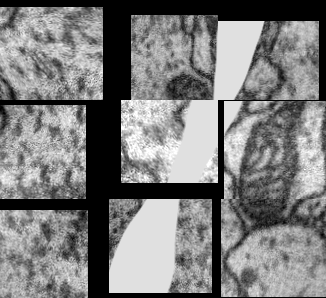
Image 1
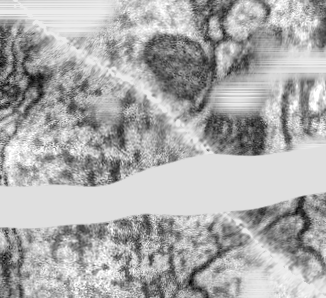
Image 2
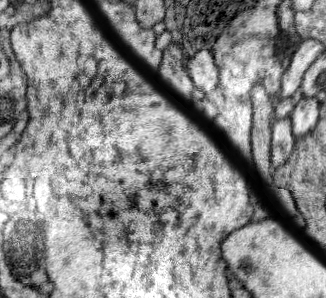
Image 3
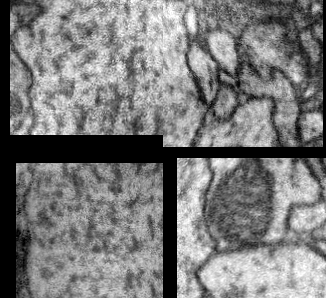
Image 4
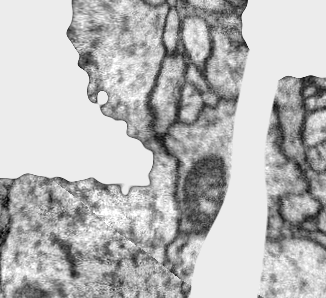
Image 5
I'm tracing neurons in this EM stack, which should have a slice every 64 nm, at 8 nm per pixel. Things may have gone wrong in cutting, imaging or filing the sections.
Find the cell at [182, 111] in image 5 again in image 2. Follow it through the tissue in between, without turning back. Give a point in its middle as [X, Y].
[226, 53]

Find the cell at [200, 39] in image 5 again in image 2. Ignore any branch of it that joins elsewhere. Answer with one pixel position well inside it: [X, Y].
[242, 18]

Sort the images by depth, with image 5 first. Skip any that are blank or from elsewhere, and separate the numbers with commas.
5, 4, 3, 1, 2

